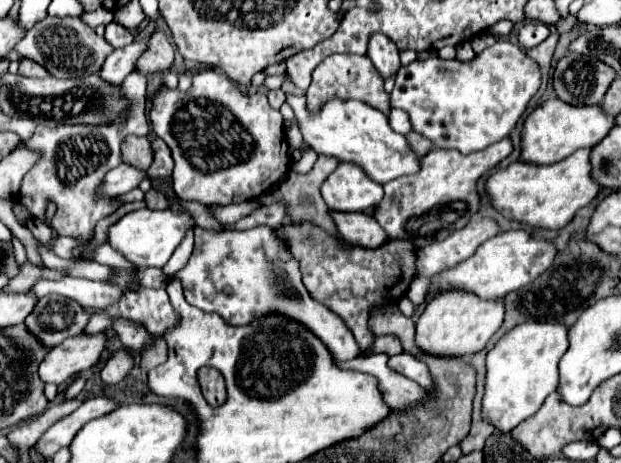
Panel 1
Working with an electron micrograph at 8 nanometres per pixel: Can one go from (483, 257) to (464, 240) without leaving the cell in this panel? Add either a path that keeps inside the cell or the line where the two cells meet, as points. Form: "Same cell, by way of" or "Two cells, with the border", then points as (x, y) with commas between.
Two cells, with the border (430, 278), (468, 259), (475, 253), (479, 245), (492, 239), (500, 232)

